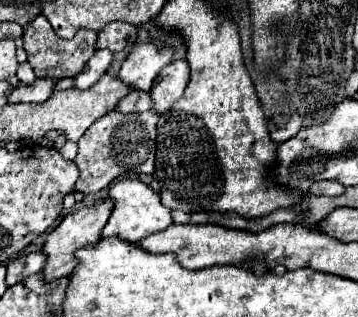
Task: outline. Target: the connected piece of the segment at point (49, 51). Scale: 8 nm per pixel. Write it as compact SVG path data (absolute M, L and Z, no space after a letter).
M37 16L23 32L25 40L25 50L27 50L27 62L33 66L37 76L51 76L51 78L67 78L67 76L77 76L79 70L85 68L89 58L95 54L95 42L97 42L97 32L91 30L81 30L81 34L73 40L65 40L55 34L51 28L49 20L45 16Z

